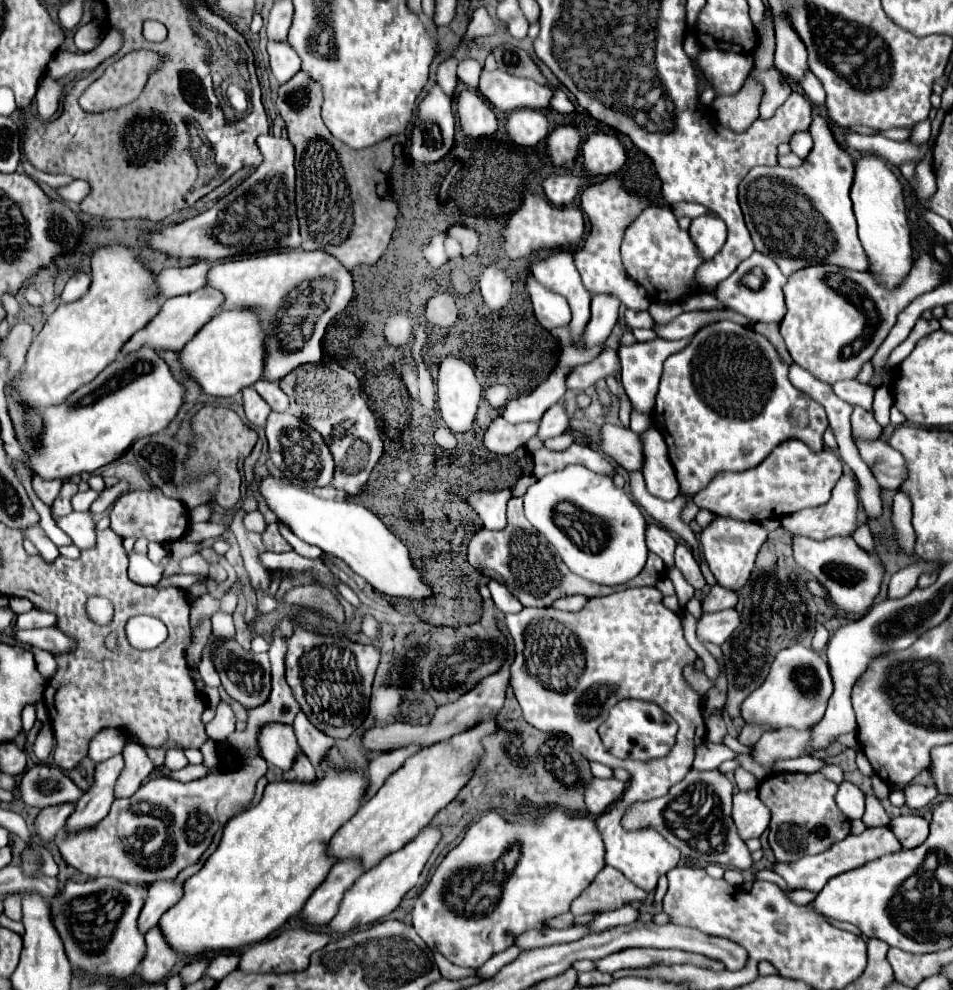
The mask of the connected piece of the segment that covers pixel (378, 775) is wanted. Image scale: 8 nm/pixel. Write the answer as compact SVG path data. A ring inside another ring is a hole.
M411 744L408 747L392 752L380 753L371 760L368 768L369 786L363 796L363 801L369 800L381 788L386 778L399 769L407 758L420 751Z

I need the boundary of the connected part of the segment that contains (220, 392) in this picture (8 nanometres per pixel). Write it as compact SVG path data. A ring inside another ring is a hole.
M229 310L217 314L193 340L185 344L179 356L183 370L191 374L211 396L235 396L243 388L253 386L265 372L265 358L265 330L253 310Z

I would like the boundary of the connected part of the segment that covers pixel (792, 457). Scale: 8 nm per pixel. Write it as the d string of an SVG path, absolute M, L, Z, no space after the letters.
M785 440L759 466L745 472L717 474L705 490L693 496L693 502L715 516L731 516L743 522L781 520L797 510L825 504L841 474L841 458L833 450L813 452L801 440Z

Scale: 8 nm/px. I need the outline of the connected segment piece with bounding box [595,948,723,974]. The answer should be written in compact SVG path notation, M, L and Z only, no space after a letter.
M625 948L615 954L609 954L601 960L595 960L595 968L607 974L613 974L621 968L645 968L653 964L695 964L707 966L713 970L723 970L721 962L715 962L707 956L685 952L685 950L657 950L657 948Z

